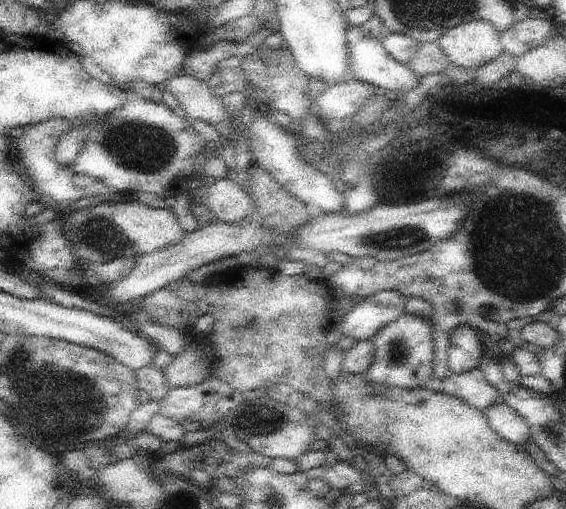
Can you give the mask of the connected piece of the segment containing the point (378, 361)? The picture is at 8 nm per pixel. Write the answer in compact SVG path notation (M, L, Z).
M400 314L398 320L384 326L374 338L374 360L368 372L364 374L372 386L374 394L380 394L390 388L424 388L424 384L432 378L434 366L434 328L430 318L414 316L414 314Z

